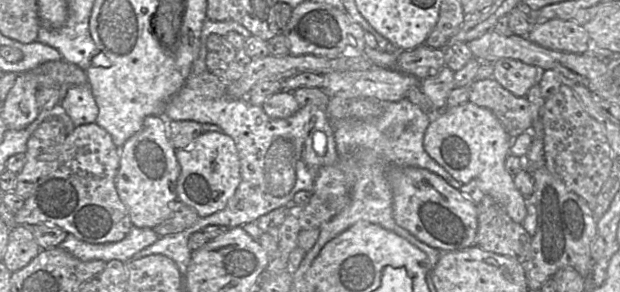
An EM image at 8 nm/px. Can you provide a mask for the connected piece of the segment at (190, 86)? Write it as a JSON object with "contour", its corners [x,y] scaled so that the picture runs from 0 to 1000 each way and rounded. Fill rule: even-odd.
{"contour":[[[331,65],[323,120],[323,168],[310,216],[306,253],[294,301],[271,353],[265,397],[269,411],[311,411],[323,425],[352,428],[381,497],[387,548],[387,627],[361,716],[332,743],[321,743],[310,774],[290,798],[256,812],[245,839],[211,884],[223,887],[245,870],[266,873],[284,901],[290,945],[300,945],[308,887],[310,860],[303,846],[308,801],[326,791],[337,771],[376,781],[403,760],[411,764],[419,740],[471,699],[471,682],[481,654],[492,651],[502,661],[515,575],[544,558],[535,435],[526,387],[513,366],[485,366],[468,401],[442,408],[427,387],[423,363],[406,360],[397,336],[369,336],[365,325],[366,291],[324,267],[324,253],[334,240],[334,127],[339,116],[361,123],[371,106],[385,113],[395,134],[406,123],[402,103],[379,72]],[[515,452],[524,459],[523,531],[513,527],[505,500],[505,469]]]}

